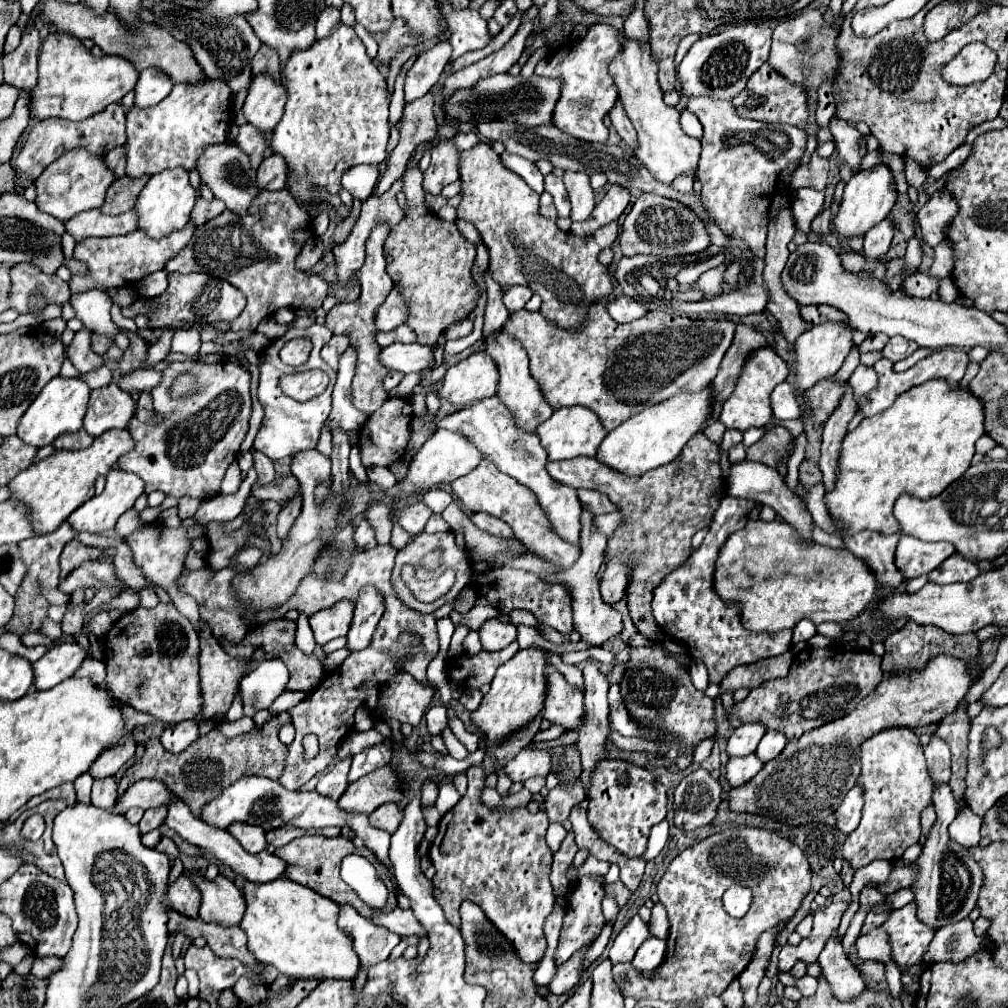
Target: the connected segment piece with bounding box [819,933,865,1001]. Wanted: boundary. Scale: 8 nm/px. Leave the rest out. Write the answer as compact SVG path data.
M833 933L833 937L827 941L825 949L821 951L819 965L823 969L827 983L831 985L831 993L839 1001L855 1001L855 997L859 997L859 993L865 989L863 979L855 971L849 957L843 953L837 933Z

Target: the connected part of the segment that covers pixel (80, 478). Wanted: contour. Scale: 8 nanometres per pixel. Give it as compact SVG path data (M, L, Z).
M109 429L103 435L95 437L95 441L87 449L79 451L65 451L55 449L53 455L31 465L29 469L21 471L11 483L11 499L25 501L33 515L33 529L39 535L55 531L79 505L89 501L95 495L95 481L99 475L107 475L117 461L119 455L129 453L135 449L135 441L127 429Z

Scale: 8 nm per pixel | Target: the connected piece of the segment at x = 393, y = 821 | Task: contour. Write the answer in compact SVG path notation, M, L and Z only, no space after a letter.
M387 803L379 809L375 809L373 813L369 813L369 823L377 829L383 829L383 831L389 831L389 833L395 833L395 829L399 827L399 821L401 821L401 809L397 803Z

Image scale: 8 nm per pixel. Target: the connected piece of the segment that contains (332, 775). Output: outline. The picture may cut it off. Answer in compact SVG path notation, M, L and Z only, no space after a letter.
M345 757L341 761L337 761L331 771L327 771L325 775L319 777L319 781L315 785L315 791L323 793L323 797L331 797L333 801L337 801L337 797L343 795L343 791L347 789L349 765L351 765L351 757Z

